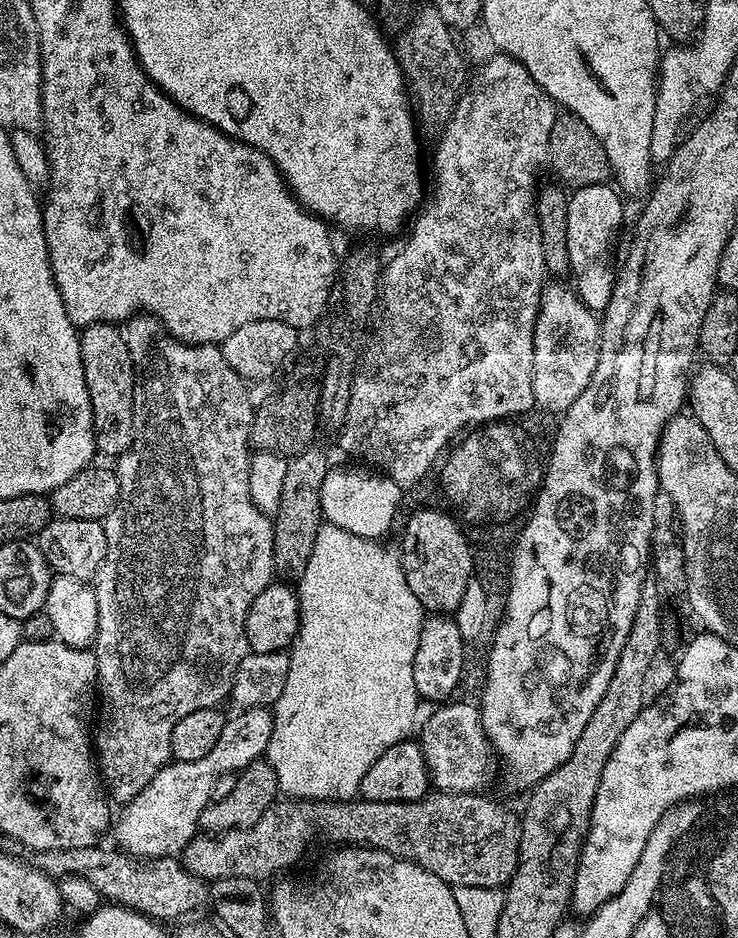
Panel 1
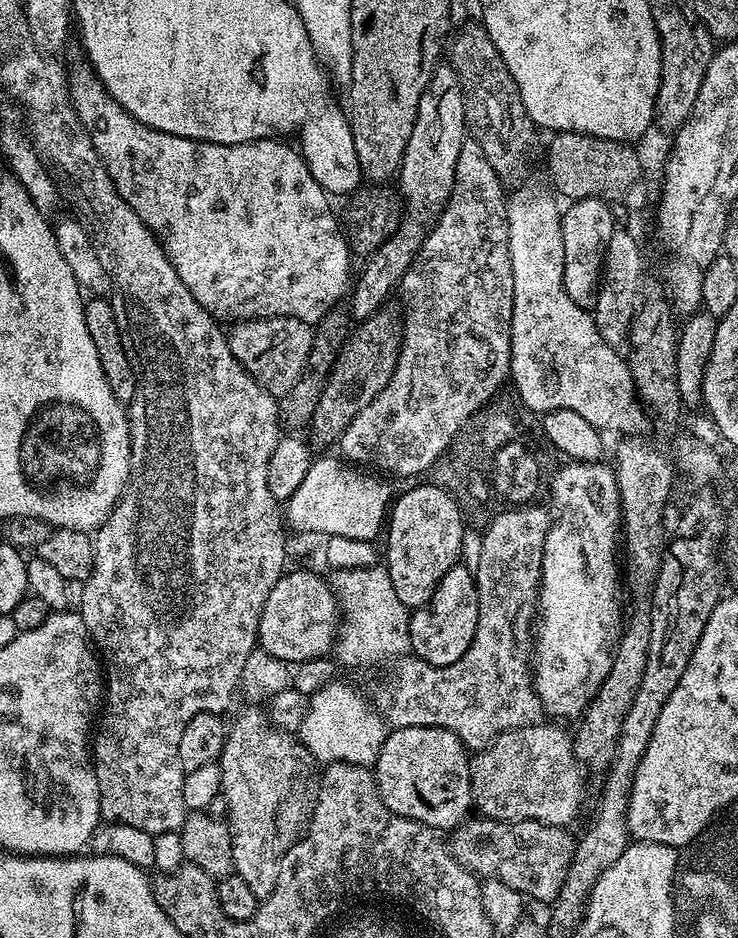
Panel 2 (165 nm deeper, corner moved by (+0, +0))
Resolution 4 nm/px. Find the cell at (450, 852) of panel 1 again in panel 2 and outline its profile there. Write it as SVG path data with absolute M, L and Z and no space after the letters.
M469 818L451 829L450 847L453 856L462 862L477 878L500 880L511 890L523 893L529 901L541 900L545 906L551 905L558 898L562 884L570 870L572 855L576 849L574 836L567 827L555 828L533 820L490 820L487 818Z

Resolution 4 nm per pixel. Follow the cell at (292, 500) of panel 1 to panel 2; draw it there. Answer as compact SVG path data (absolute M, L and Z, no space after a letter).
M385 306L372 316L359 321L339 345L336 360L324 381L318 405L310 425L311 439L320 444L335 445L355 415L363 407L370 406L374 398L387 386L400 357L402 312L399 307Z

